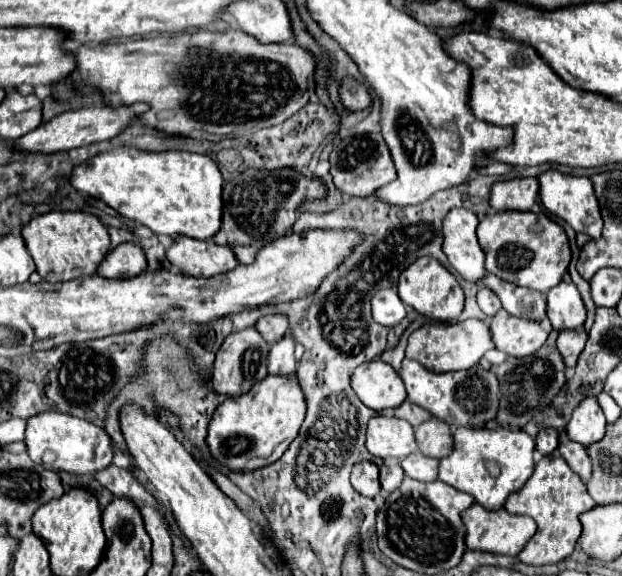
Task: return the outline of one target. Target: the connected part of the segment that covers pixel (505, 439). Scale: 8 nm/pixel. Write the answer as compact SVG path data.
M457 427L453 429L453 439L453 453L439 461L439 479L463 493L473 495L473 499L489 511L501 509L505 499L511 493L523 489L523 485L533 475L535 441L523 429L511 431L507 427Z

